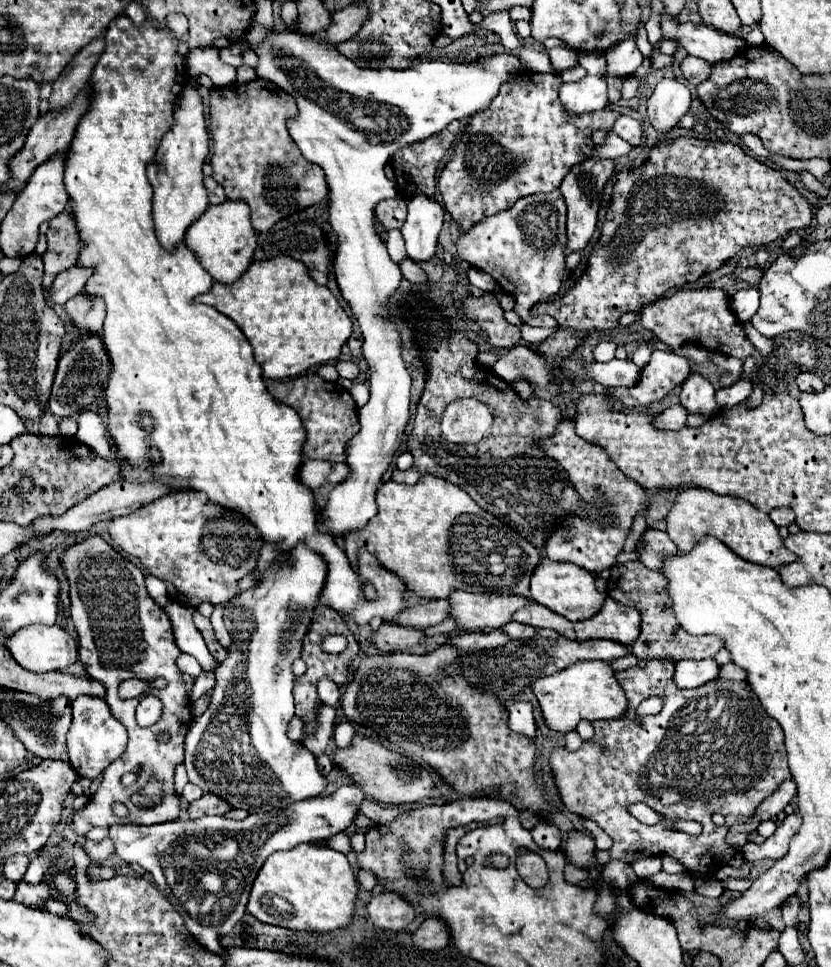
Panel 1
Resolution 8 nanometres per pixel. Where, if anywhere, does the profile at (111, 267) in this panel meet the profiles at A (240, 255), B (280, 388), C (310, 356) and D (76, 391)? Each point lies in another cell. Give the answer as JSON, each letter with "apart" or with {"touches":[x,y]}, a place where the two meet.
{"A":{"touches":[199,260]},"B":{"touches":[295,411]},"C":{"touches":[235,325]},"D":{"touches":[109,363]}}

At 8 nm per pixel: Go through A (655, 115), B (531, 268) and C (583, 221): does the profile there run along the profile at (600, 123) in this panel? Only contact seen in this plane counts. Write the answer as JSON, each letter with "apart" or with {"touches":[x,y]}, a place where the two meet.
{"A":"apart","B":{"touches":[507,209]},"C":{"touches":[570,169]}}

